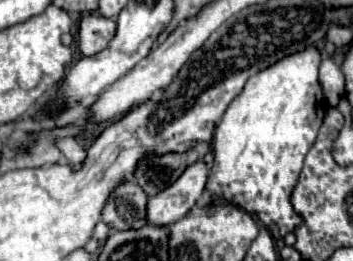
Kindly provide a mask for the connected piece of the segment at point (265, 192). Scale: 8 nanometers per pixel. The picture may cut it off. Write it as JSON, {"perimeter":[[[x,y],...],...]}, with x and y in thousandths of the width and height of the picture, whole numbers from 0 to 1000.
{"perimeter":[[[881,180],[734,272],[700,310],[694,349],[649,402],[609,494],[609,617],[581,709],[586,739],[728,824],[773,908],[807,908],[853,854],[830,808],[824,739],[926,425],[904,326],[904,241],[909,211]]]}

